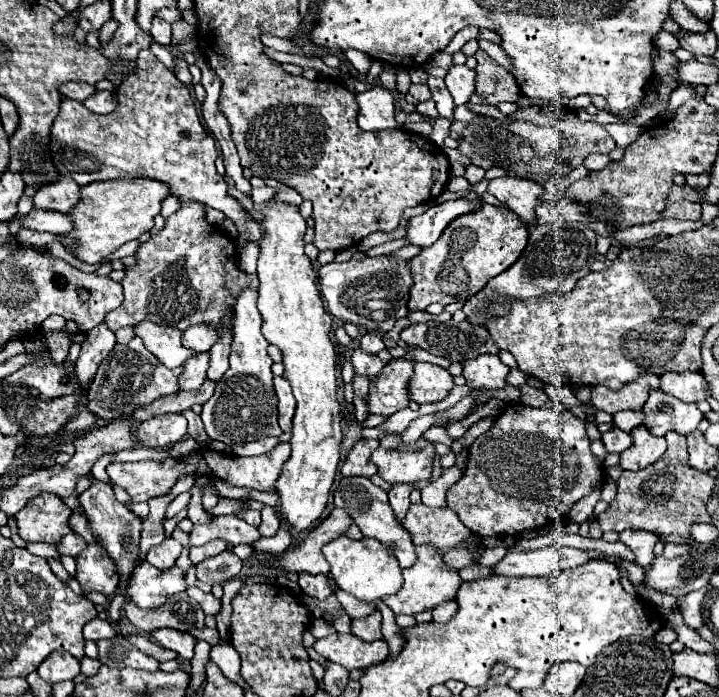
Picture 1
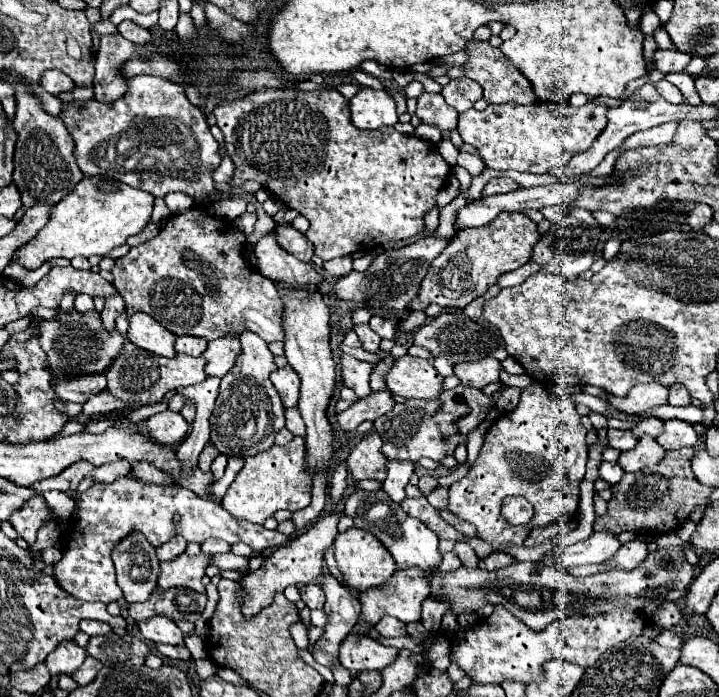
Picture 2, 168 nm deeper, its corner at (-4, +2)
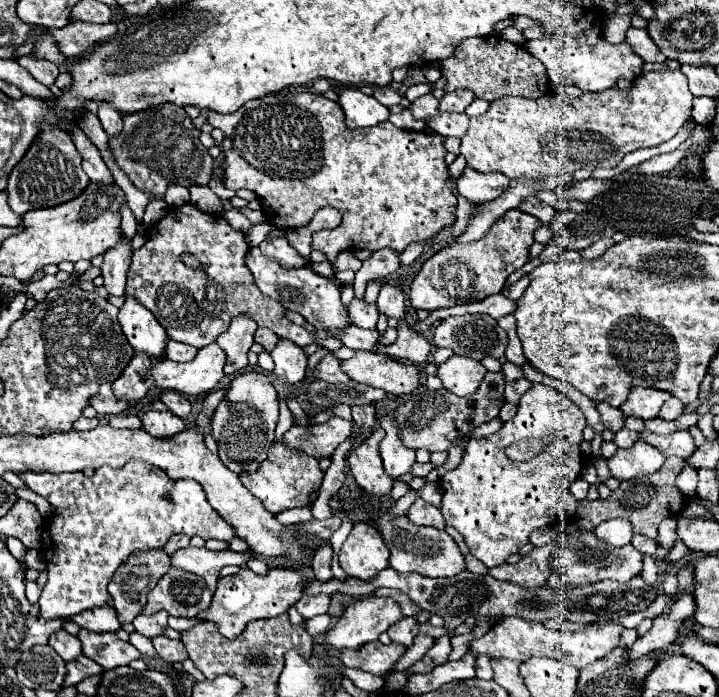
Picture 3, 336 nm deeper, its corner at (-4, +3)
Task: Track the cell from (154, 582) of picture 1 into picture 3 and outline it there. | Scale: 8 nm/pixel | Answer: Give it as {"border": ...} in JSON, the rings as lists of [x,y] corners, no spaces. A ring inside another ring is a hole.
{"border":[[[182,548],[172,556],[172,568],[182,568],[186,572],[192,572],[196,576],[202,576],[204,582],[208,584],[211,592],[215,592],[218,582],[220,568],[228,564],[244,564],[250,558],[250,552],[232,552],[232,550],[222,550],[222,552],[212,552],[206,548]]]}

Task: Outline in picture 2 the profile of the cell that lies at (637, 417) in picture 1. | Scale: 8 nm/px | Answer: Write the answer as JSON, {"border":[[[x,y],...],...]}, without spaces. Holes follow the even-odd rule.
{"border":[[[648,417],[645,418],[642,423],[638,423],[634,429],[632,429],[632,433],[634,433],[634,437],[642,437],[642,435],[650,435],[654,438],[661,435],[664,431],[664,421],[657,417]]]}

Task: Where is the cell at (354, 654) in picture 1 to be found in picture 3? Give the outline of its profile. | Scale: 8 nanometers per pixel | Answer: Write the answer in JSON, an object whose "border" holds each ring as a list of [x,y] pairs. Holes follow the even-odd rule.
{"border":[[[376,640],[372,644],[364,644],[356,650],[344,648],[344,652],[340,652],[340,660],[344,666],[362,668],[372,674],[386,674],[394,668],[394,664],[398,662],[398,658],[404,652],[406,652],[406,646],[402,646],[402,644],[392,642],[390,646],[384,646]]]}

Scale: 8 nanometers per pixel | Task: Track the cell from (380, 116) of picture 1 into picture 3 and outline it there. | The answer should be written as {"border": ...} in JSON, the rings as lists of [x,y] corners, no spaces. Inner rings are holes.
{"border":[[[346,88],[340,92],[338,104],[344,110],[348,128],[366,128],[386,122],[390,110],[382,106],[374,96],[366,96],[358,88]]]}

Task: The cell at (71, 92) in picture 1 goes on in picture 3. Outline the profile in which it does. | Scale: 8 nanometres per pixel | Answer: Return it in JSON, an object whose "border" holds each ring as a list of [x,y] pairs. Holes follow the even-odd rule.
{"border":[[[20,56],[18,58],[18,64],[24,66],[38,82],[46,84],[46,86],[52,86],[60,74],[58,66],[48,62],[48,60],[38,60],[38,58],[32,58],[32,56]]]}

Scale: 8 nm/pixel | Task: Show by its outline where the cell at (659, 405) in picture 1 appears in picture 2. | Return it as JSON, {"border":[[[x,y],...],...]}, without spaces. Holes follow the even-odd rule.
{"border":[[[664,421],[664,433],[656,437],[656,441],[664,449],[680,449],[680,447],[694,447],[698,441],[698,433],[686,421]]]}

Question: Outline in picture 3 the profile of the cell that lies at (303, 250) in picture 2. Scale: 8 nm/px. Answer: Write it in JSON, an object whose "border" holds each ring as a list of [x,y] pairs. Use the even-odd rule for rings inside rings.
{"border":[[[278,236],[278,238],[272,238],[272,240],[264,240],[260,242],[260,250],[264,256],[268,258],[276,258],[280,264],[284,264],[286,268],[300,268],[306,262],[306,258],[302,258],[296,248],[288,242],[286,236]]]}

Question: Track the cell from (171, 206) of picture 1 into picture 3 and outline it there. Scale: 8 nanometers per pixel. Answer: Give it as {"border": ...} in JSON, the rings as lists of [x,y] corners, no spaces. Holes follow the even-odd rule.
{"border":[[[172,184],[172,186],[166,190],[164,200],[166,200],[168,206],[184,206],[184,204],[190,202],[190,194],[188,194],[188,190],[186,190],[184,186]]]}

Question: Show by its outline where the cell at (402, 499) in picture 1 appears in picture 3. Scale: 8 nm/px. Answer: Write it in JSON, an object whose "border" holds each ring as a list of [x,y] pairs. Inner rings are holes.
{"border":[[[388,414],[380,418],[380,426],[386,430],[384,440],[380,442],[380,454],[382,454],[382,460],[384,460],[384,470],[392,478],[400,478],[404,474],[410,474],[412,466],[416,462],[414,450],[408,450],[400,442],[398,428],[396,428],[394,420]]]}

